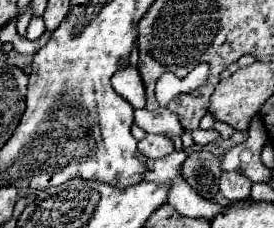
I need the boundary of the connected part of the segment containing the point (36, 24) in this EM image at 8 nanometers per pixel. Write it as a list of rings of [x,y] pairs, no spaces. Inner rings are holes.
[[[33,17],[31,19],[31,23],[29,23],[29,29],[27,29],[27,39],[29,41],[35,41],[35,39],[39,39],[41,35],[43,35],[43,31],[45,31],[45,25],[43,25],[43,19],[41,17]]]

